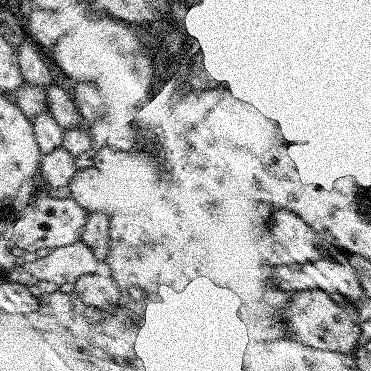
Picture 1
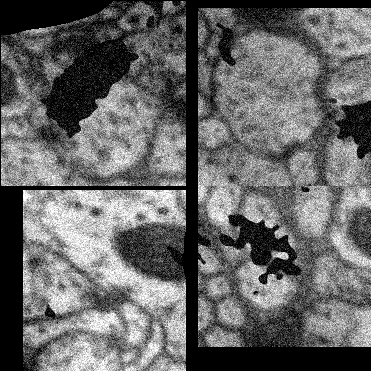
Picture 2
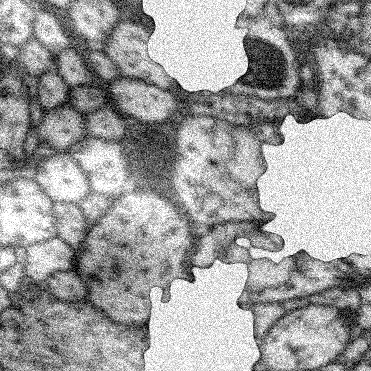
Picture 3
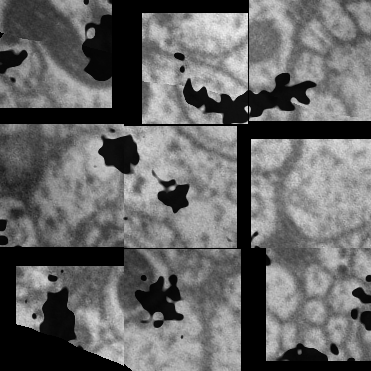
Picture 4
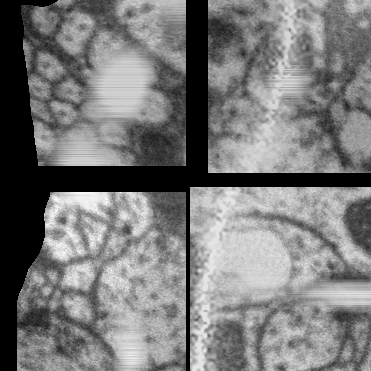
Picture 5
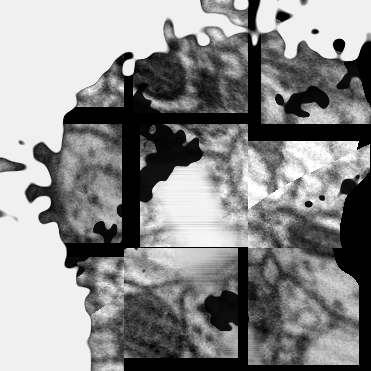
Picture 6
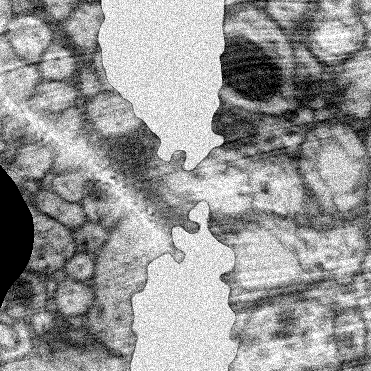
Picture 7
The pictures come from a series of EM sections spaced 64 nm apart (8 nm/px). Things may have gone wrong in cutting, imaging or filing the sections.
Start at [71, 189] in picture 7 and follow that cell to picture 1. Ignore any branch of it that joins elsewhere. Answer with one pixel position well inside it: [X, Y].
[90, 187]

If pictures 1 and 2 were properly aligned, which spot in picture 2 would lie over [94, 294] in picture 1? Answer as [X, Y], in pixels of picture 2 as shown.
[214, 138]

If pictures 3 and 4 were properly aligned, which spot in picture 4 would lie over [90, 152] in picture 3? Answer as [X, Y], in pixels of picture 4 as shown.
[337, 263]

